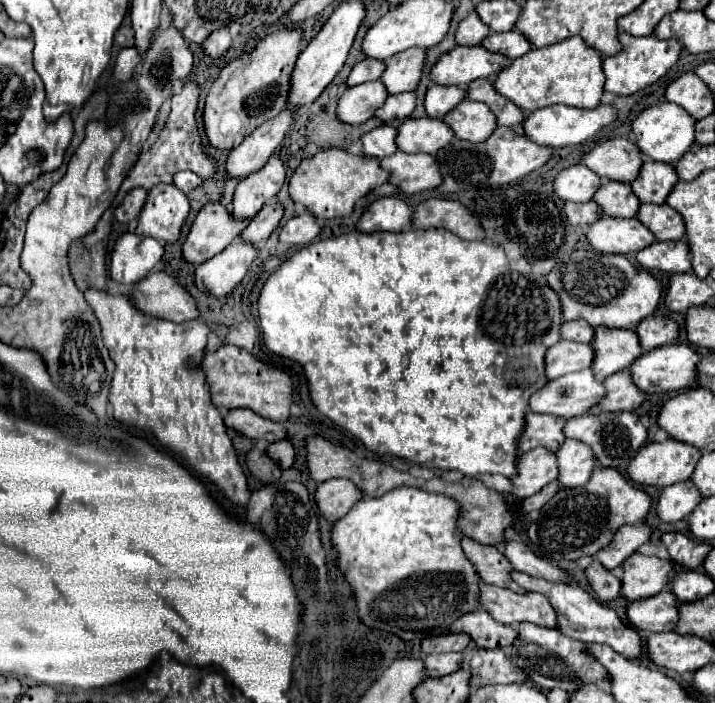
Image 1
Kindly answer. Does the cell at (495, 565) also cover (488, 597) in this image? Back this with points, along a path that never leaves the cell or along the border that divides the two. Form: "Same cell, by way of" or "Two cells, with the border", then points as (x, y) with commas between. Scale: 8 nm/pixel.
Two cells, with the border (481, 581), (488, 583), (489, 585), (504, 587), (516, 592), (525, 591)

